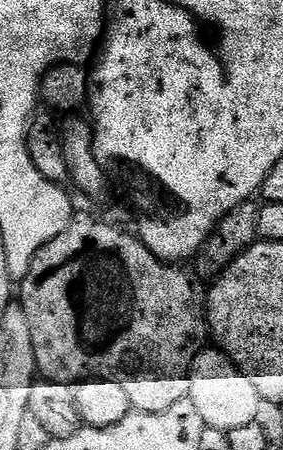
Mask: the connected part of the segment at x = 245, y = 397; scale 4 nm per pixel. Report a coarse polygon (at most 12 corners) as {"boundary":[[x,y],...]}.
{"boundary":[[218,349],[195,358],[189,398],[220,433],[260,418],[253,381]]}

